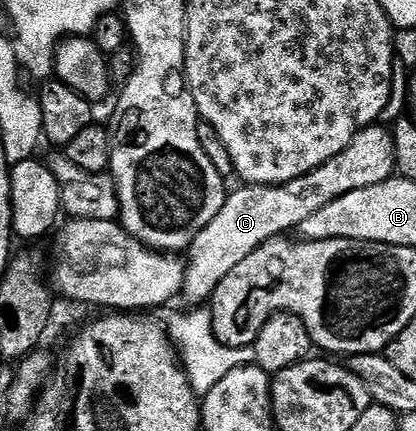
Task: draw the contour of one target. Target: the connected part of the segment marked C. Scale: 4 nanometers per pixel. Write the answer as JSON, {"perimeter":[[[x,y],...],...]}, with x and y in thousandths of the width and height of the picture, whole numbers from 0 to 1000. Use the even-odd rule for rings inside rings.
{"perimeter":[[[913,285],[880,292],[851,313],[851,323],[822,353],[803,360],[803,369],[793,369],[774,387],[764,387],[697,425],[685,429],[587,429],[575,434],[577,439],[563,441],[560,448],[555,441],[538,459],[534,490],[524,490],[524,499],[514,499],[514,508],[505,508],[505,517],[495,517],[495,527],[486,527],[486,536],[476,536],[476,545],[447,580],[440,696],[452,696],[450,705],[462,712],[481,712],[507,701],[510,680],[524,666],[524,657],[534,657],[534,647],[543,647],[543,638],[553,638],[553,629],[563,629],[563,619],[572,619],[572,610],[582,610],[582,601],[591,601],[591,592],[601,592],[620,573],[630,573],[630,564],[675,545],[700,543],[700,531],[702,538],[719,534],[721,522],[736,508],[745,508],[745,499],[774,490],[774,480],[784,480],[784,471],[803,471],[803,462],[813,462],[822,452],[841,452],[841,443],[899,434],[899,425],[918,425],[945,411],[954,399],[952,343],[940,306],[930,297],[923,302],[918,292],[921,288]]]}

